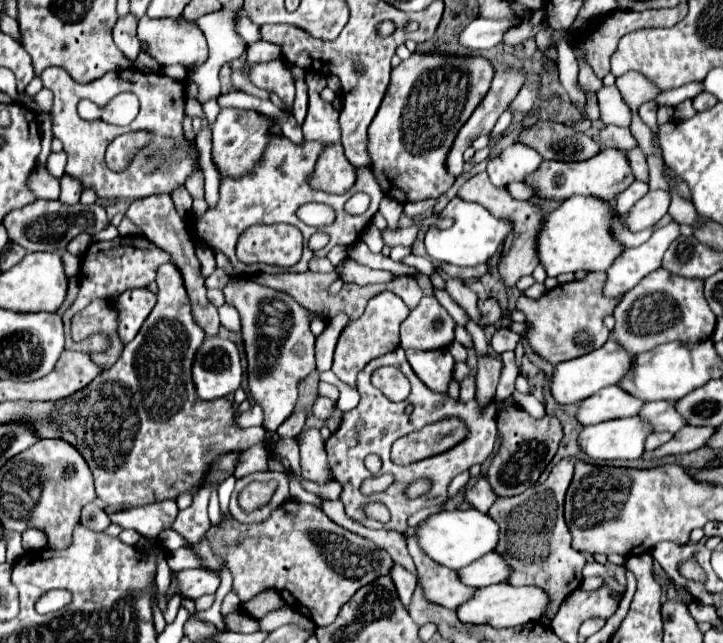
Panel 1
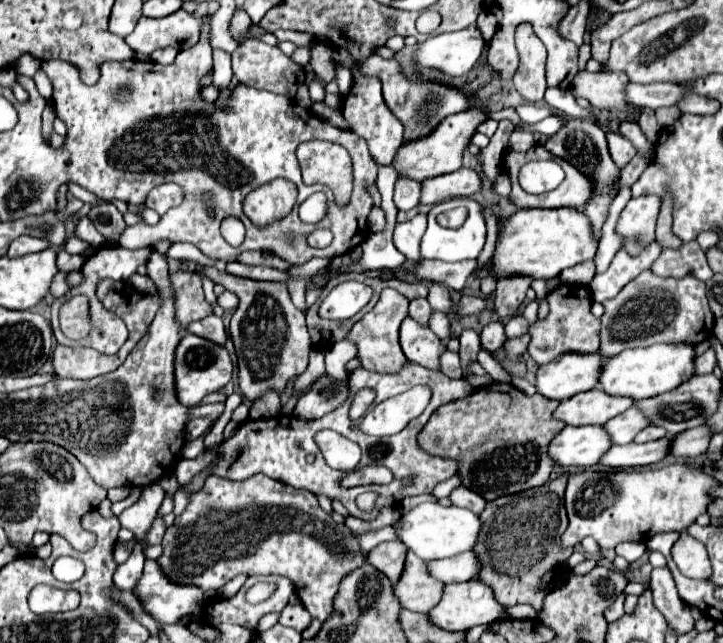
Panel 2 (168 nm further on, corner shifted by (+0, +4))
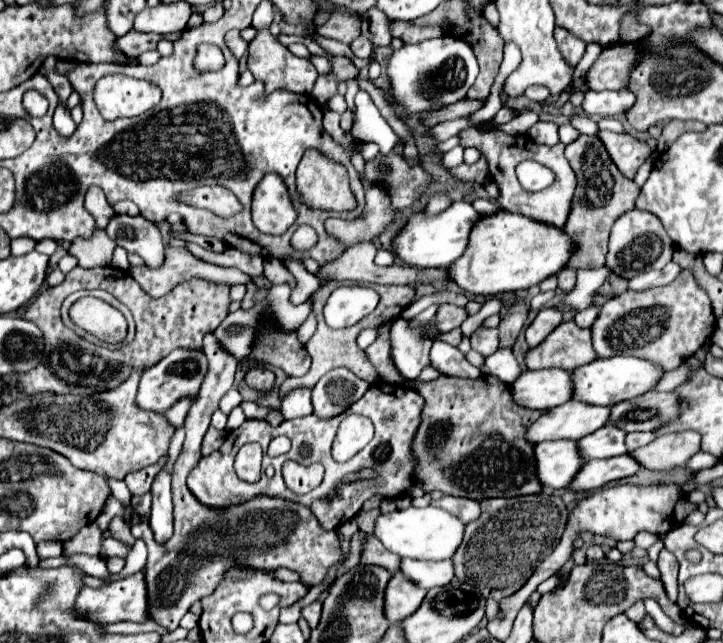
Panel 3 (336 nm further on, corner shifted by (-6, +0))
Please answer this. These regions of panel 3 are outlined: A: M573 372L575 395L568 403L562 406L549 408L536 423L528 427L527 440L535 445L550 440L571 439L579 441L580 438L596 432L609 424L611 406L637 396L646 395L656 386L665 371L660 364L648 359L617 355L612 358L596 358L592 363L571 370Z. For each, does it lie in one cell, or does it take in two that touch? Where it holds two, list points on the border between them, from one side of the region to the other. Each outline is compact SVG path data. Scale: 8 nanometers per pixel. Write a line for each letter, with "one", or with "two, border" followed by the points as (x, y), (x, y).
A: two, border (573, 398), (587, 403), (610, 407)

